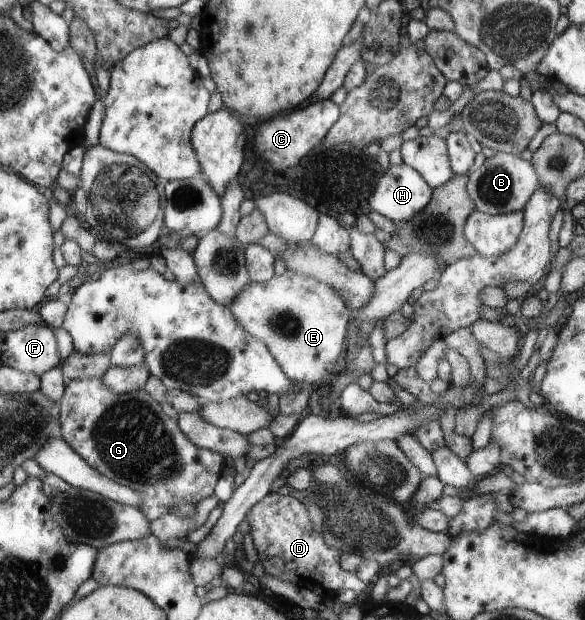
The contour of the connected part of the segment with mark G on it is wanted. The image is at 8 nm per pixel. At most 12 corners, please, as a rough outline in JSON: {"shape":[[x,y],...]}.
{"shape":[[68,383],[63,440],[146,519],[213,495],[224,455],[146,390]]}

